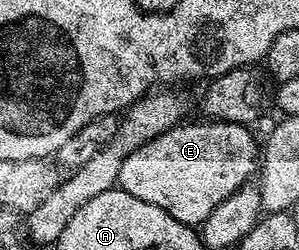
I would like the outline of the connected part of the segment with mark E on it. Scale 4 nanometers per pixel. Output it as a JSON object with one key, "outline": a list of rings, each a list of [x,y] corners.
{"outline":[[[185,121],[183,124],[162,132],[154,140],[150,140],[138,152],[130,152],[122,164],[122,172],[118,172],[119,189],[130,192],[130,196],[138,196],[138,200],[146,200],[146,204],[154,204],[162,208],[162,212],[170,212],[174,220],[196,228],[222,204],[238,188],[249,181],[258,170],[258,138],[251,134],[247,125],[239,122],[200,122]]]}

